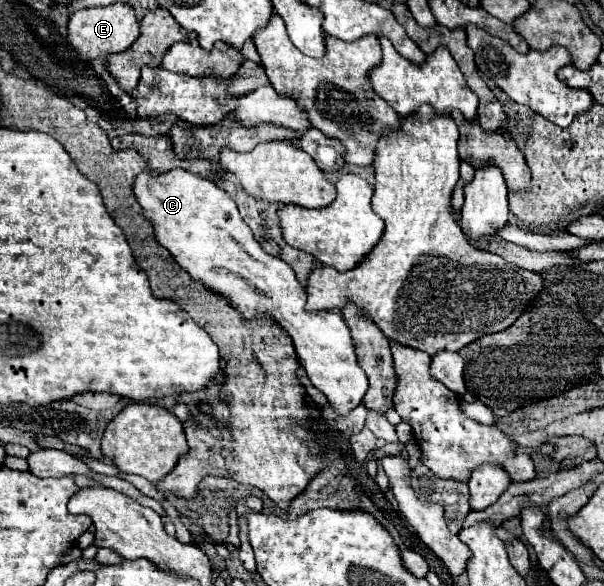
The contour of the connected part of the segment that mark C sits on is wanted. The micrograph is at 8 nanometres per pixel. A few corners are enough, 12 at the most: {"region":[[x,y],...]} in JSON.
{"region":[[184,169],[134,181],[158,243],[244,319],[294,341],[338,415],[368,379],[336,311]]}

